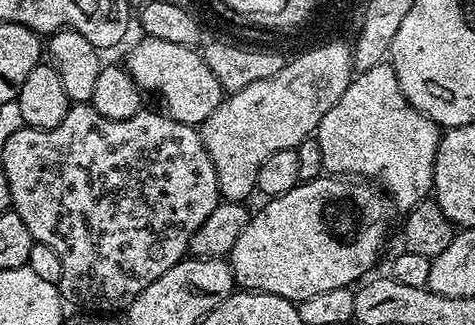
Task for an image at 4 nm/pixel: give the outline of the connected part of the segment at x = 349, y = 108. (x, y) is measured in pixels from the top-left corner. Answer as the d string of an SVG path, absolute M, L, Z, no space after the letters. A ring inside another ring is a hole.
M385 62L353 75L342 98L338 98L338 102L334 102L334 106L330 106L330 110L326 110L326 114L320 119L314 139L322 150L325 173L341 178L363 178L365 181L375 182L387 193L391 203L395 207L397 204L401 213L407 214L414 206L429 199L433 191L434 162L441 135L441 129L432 120L428 120L409 106L404 95L400 93L398 78L391 63Z

